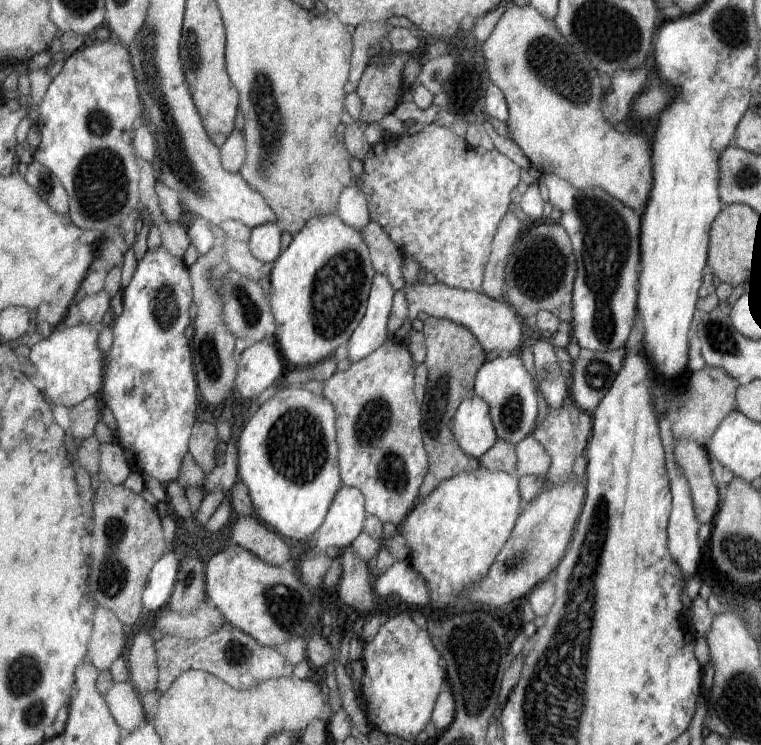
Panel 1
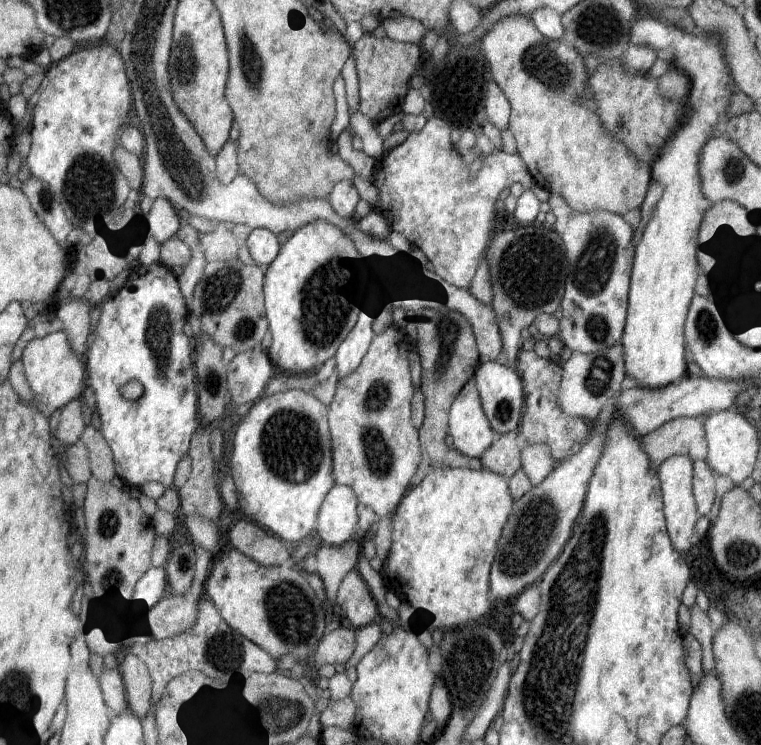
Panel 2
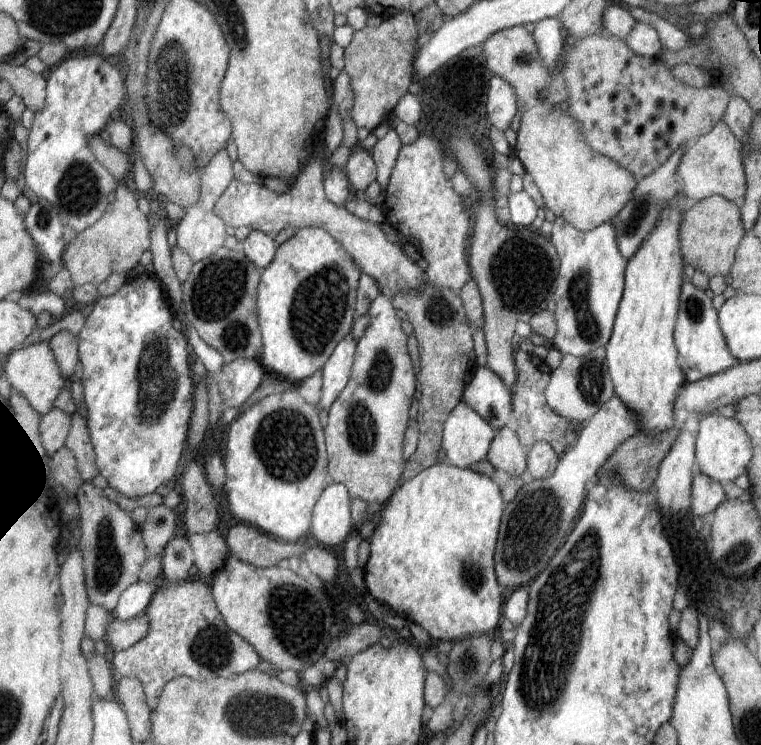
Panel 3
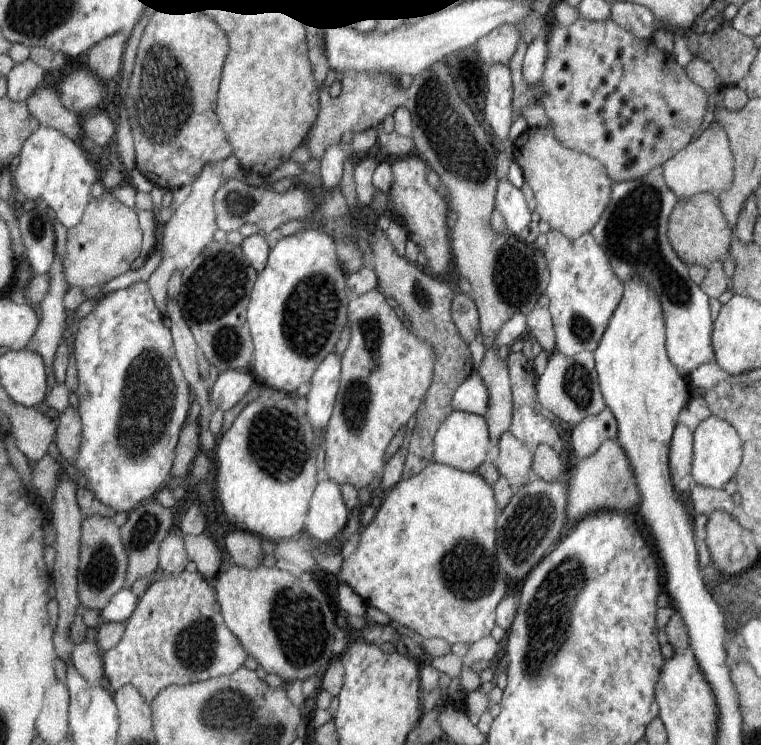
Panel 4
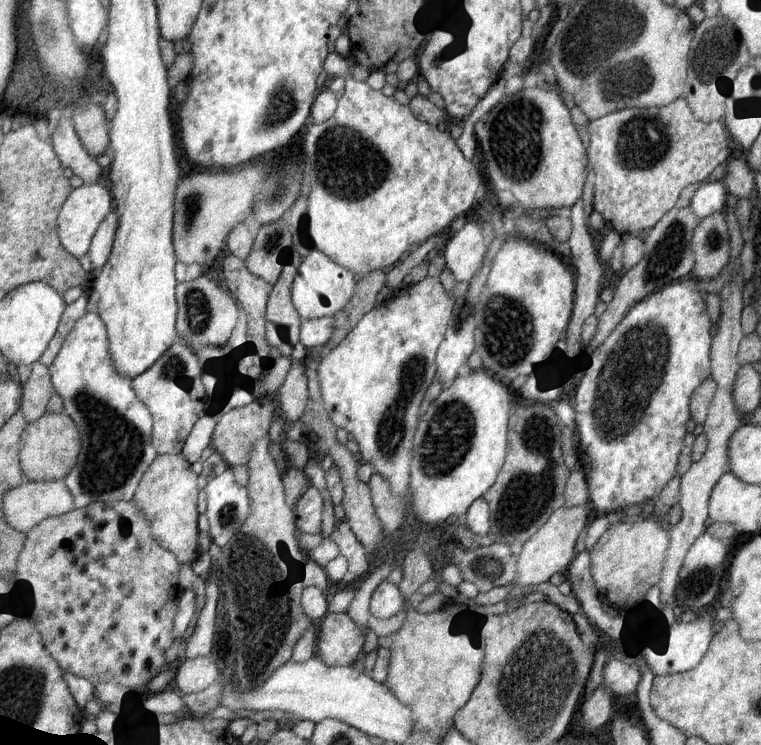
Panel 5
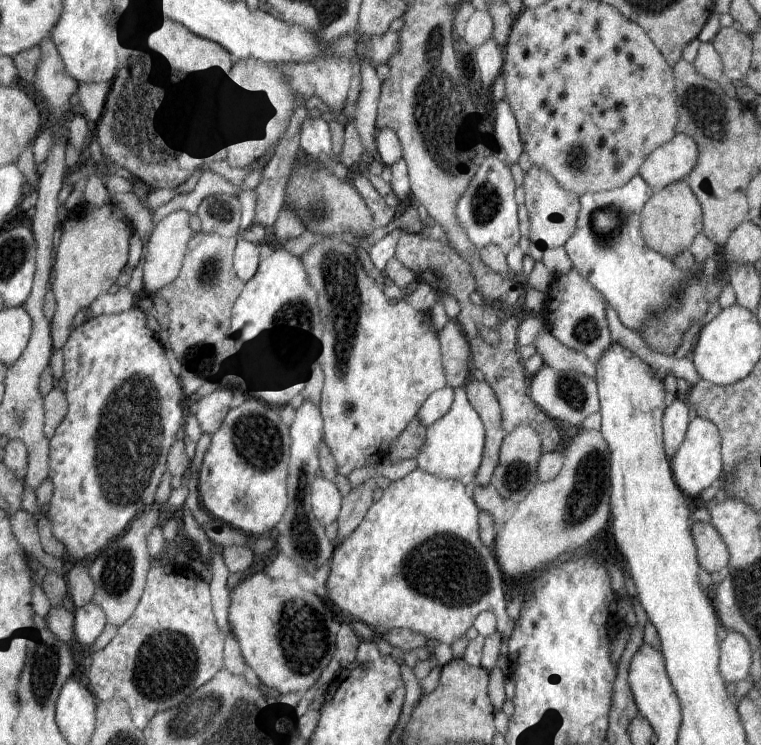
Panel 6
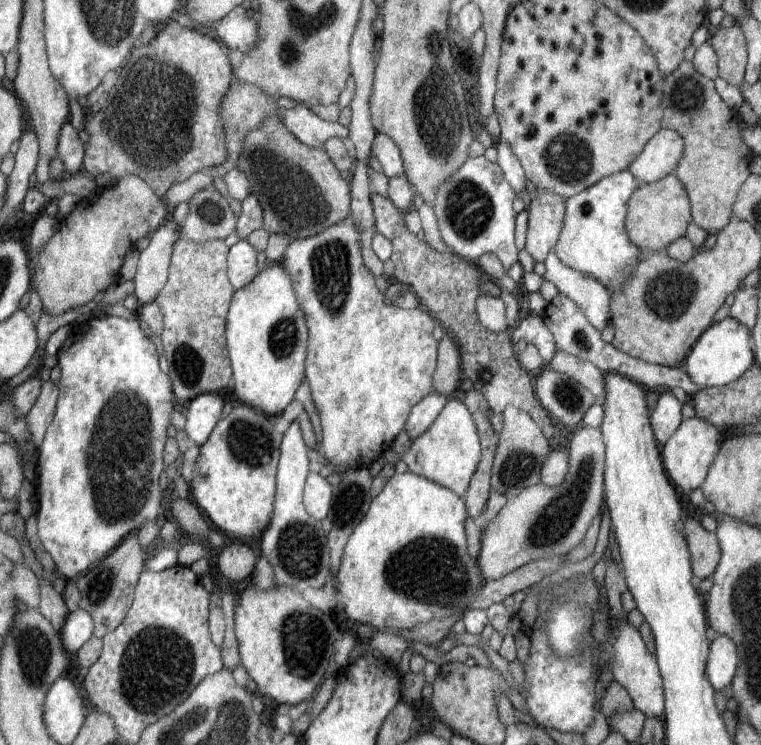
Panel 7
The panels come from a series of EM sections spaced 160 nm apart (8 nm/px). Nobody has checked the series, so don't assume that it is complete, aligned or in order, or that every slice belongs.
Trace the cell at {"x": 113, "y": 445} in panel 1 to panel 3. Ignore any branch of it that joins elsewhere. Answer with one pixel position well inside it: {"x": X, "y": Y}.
{"x": 78, "y": 442}

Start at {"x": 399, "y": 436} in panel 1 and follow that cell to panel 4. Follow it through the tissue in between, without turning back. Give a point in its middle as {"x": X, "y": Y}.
{"x": 384, "y": 374}

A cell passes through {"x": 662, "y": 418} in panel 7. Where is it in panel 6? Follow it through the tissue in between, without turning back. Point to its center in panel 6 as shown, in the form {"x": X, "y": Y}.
{"x": 675, "y": 420}

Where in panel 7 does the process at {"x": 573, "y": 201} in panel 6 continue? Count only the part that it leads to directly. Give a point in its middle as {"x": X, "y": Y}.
{"x": 545, "y": 223}

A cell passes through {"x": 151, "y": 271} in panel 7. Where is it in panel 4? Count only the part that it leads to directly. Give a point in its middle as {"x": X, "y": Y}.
{"x": 190, "y": 230}

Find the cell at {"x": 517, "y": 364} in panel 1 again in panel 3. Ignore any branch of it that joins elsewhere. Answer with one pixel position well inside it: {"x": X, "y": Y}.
{"x": 486, "y": 394}

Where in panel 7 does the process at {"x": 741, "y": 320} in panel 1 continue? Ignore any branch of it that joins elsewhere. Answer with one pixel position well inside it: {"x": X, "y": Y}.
{"x": 722, "y": 355}

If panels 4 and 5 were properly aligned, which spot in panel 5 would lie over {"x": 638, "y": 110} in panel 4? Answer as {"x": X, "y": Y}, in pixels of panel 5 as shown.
{"x": 70, "y": 569}

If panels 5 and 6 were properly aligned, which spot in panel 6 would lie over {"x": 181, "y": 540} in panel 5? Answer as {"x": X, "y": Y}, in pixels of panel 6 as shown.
{"x": 536, "y": 164}

